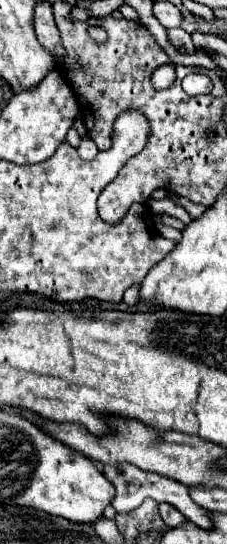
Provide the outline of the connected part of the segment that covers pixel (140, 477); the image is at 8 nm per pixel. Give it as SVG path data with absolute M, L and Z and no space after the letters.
M128 462L120 464L120 466L104 466L104 476L116 486L116 496L112 500L112 506L116 512L130 512L134 508L138 508L146 498L160 502L168 502L174 508L178 508L188 520L192 520L196 526L200 528L210 528L210 518L208 512L204 508L200 508L190 496L188 496L188 488L180 486L180 482L172 480L172 478L164 478L162 474L148 474L144 470L136 470L136 466L128 466Z

